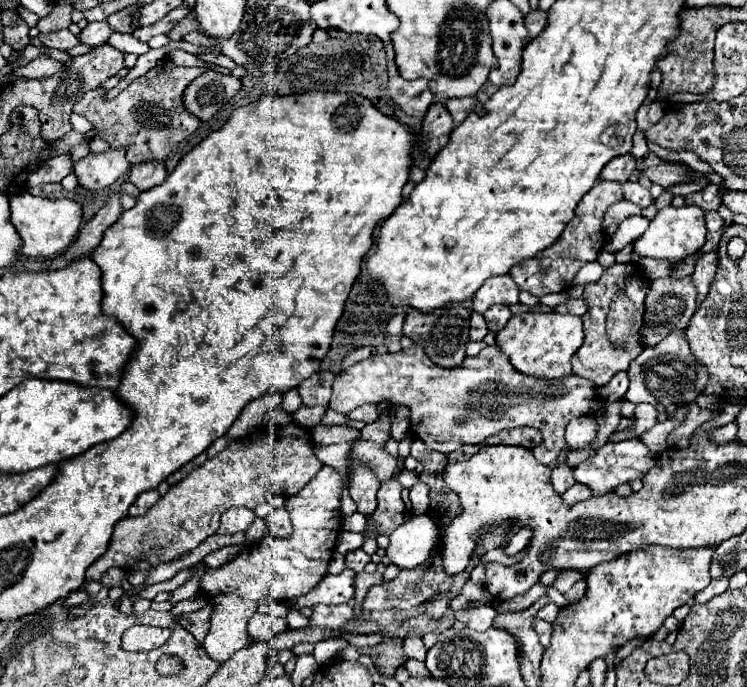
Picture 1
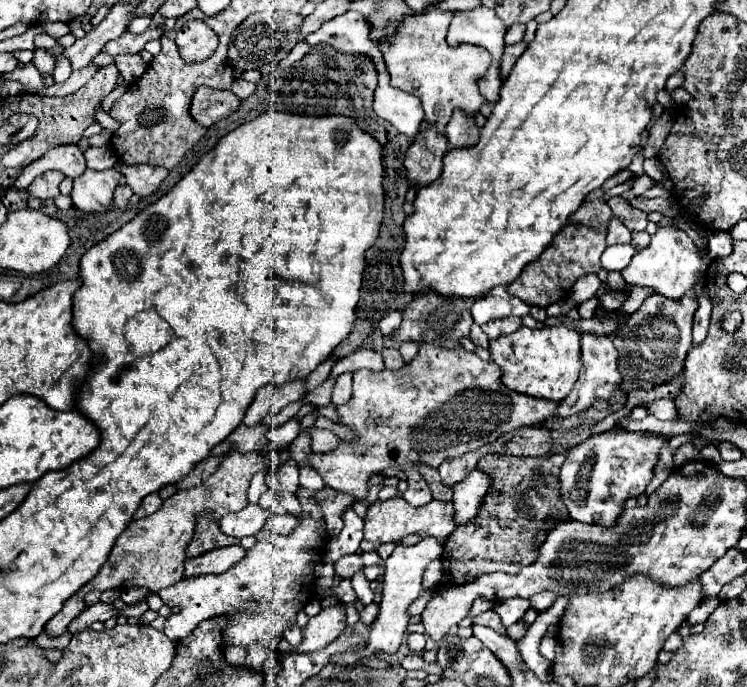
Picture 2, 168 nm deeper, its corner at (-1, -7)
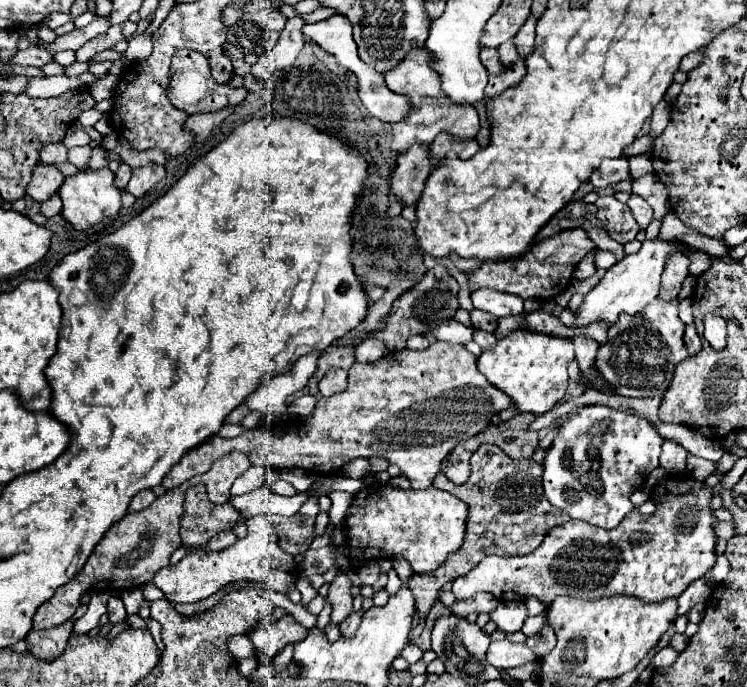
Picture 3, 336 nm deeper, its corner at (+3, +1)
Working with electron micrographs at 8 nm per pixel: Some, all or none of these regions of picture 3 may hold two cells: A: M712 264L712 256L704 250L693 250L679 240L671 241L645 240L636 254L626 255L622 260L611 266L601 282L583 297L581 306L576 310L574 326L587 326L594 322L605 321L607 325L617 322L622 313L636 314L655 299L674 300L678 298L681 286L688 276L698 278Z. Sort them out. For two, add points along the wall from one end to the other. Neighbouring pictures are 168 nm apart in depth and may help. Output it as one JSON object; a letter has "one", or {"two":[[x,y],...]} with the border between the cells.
{"A":{"two":[[688,274],[689,260],[683,254],[673,253],[664,263],[660,280],[660,296]]}}

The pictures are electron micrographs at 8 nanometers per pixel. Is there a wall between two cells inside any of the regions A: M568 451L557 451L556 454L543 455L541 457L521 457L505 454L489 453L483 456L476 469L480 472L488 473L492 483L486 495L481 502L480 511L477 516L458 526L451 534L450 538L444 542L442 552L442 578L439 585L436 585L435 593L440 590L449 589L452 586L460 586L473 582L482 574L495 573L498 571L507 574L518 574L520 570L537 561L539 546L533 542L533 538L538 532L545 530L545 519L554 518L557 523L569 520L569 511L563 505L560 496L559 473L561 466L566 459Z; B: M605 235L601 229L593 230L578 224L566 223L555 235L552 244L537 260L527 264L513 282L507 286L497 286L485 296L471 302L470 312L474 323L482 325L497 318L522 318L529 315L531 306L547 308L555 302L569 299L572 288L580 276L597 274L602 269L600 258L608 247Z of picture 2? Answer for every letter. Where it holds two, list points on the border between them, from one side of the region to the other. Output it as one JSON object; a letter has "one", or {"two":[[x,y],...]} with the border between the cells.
{"A":"one","B":{"two":[[506,286],[510,293],[522,299],[530,306]]}}

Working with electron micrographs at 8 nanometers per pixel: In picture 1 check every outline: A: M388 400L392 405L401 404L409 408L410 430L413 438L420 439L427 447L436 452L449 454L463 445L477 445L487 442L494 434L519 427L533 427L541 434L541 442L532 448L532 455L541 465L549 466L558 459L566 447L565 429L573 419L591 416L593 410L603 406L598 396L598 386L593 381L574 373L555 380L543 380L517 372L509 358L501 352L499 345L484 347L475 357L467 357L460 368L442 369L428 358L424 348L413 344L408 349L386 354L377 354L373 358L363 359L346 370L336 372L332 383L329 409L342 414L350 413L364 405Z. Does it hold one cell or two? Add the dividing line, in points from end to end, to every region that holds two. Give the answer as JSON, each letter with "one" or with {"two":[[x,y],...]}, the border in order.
{"A":"one"}

